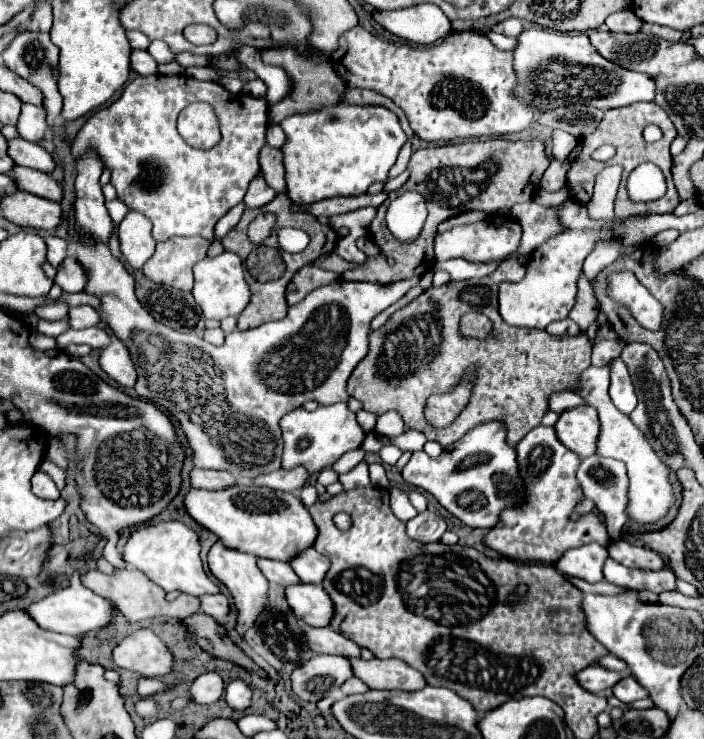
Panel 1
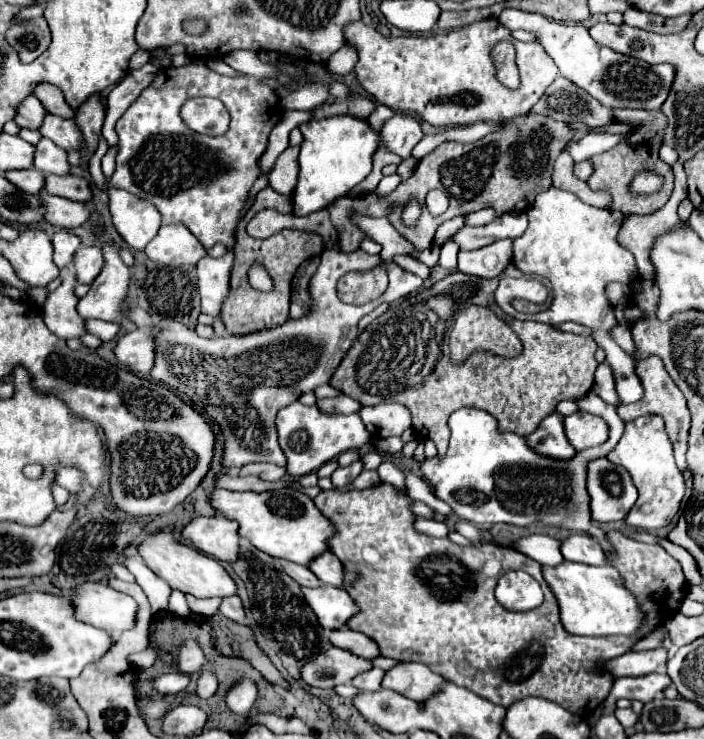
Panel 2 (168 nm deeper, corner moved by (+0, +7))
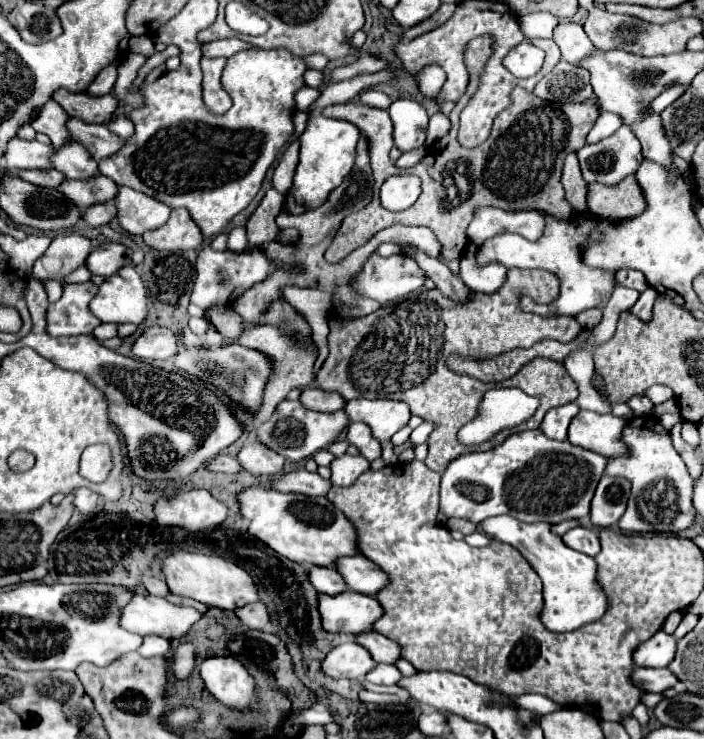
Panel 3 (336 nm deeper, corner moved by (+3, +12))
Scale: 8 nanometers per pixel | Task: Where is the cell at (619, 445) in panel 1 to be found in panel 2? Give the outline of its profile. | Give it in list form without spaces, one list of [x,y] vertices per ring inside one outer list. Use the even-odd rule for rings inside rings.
[[[639,417],[635,421],[625,423],[625,433],[621,441],[613,447],[607,455],[609,461],[615,465],[623,465],[639,491],[639,499],[635,501],[633,509],[627,515],[627,525],[637,529],[657,529],[671,523],[675,513],[679,511],[679,503],[685,495],[685,479],[675,465],[671,441],[663,429],[661,417]]]

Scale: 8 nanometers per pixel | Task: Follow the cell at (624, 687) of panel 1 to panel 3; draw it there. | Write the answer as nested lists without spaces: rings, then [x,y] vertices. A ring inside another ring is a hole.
[[[636,668],[632,680],[640,686],[646,688],[646,692],[664,692],[672,686],[676,686],[678,678],[668,670],[668,668]]]

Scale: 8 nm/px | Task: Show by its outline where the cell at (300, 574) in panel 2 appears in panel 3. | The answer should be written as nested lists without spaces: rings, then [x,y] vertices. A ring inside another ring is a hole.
[[[312,566],[310,568],[310,582],[314,584],[314,588],[318,592],[330,594],[330,596],[336,596],[336,594],[348,590],[344,578],[340,576],[340,572],[336,568],[318,568],[318,566]]]

